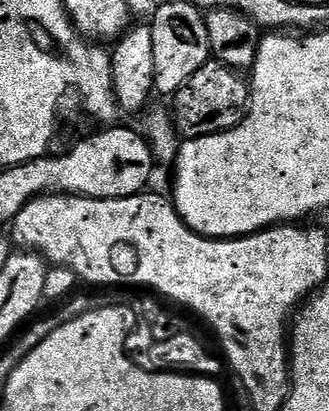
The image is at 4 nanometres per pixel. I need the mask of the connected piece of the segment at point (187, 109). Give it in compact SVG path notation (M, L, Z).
M209 61L171 96L170 118L177 136L184 139L197 139L203 135L217 135L234 129L246 117L250 83L241 72L215 61Z

